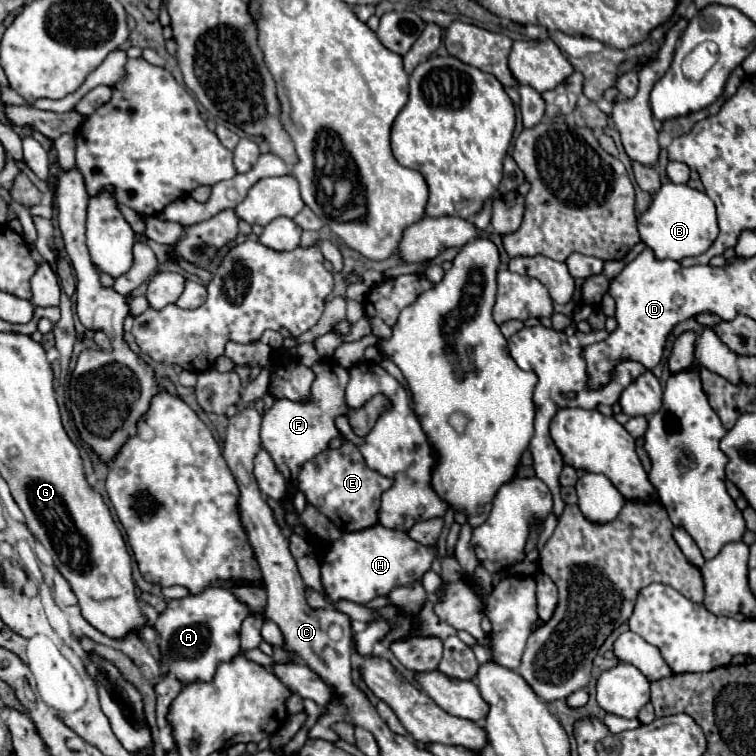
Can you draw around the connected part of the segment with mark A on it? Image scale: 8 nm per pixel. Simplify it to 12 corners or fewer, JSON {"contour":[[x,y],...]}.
{"contour":[[225,587],[169,601],[161,661],[211,681],[239,655],[247,603]]}

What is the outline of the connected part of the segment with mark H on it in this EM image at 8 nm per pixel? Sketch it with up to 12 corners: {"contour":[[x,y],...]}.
{"contour":[[383,525],[321,559],[331,599],[369,603],[421,581],[437,545]]}

